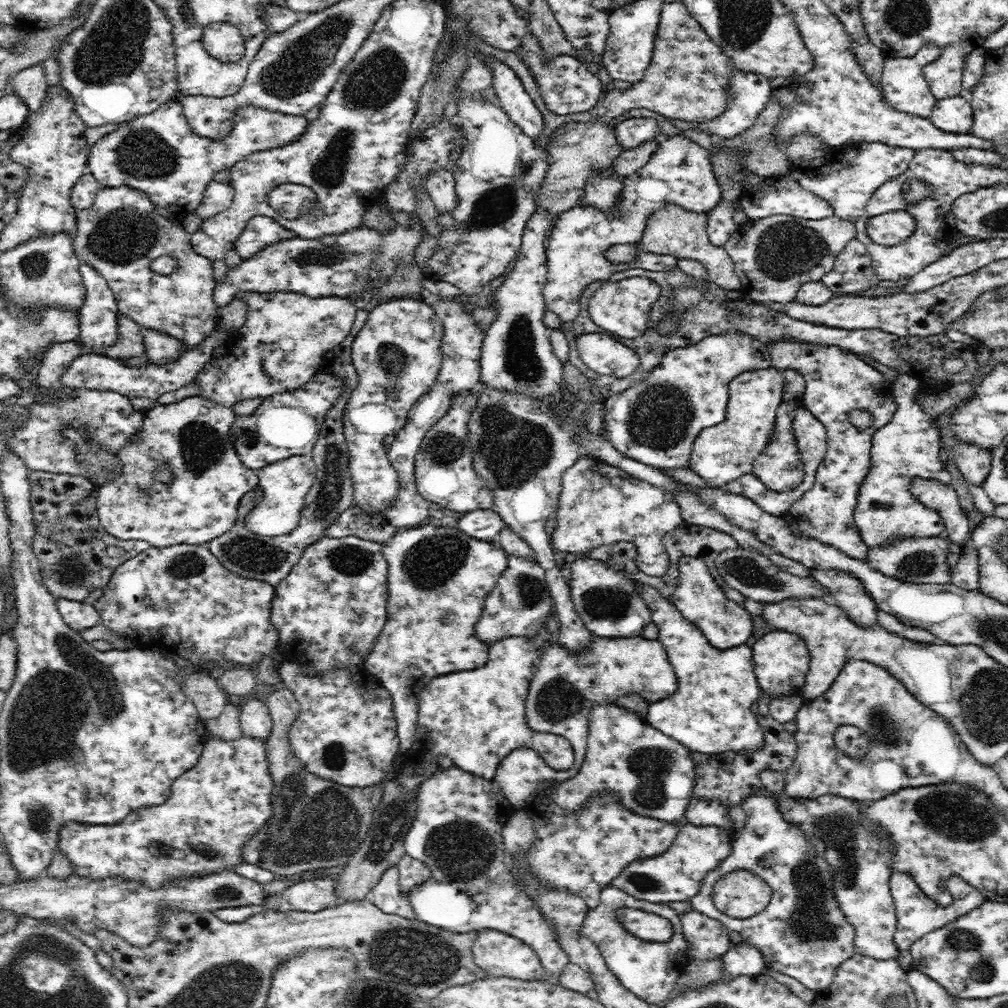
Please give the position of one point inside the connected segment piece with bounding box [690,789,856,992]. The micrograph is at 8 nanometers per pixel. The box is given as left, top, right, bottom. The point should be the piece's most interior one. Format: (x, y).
(803, 933)

